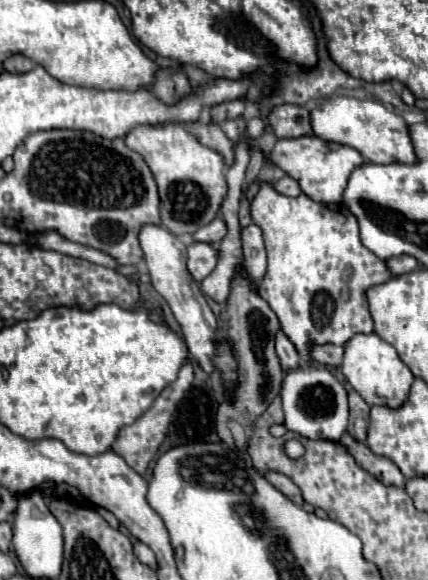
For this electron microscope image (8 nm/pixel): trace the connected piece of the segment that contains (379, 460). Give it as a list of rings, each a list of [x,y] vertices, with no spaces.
[[[349,432],[343,434],[343,438],[341,438],[339,442],[349,450],[349,454],[351,454],[367,472],[371,472],[371,474],[373,474],[377,480],[381,480],[383,484],[405,486],[407,478],[405,478],[405,476],[401,478],[401,470],[399,470],[389,458],[373,454],[367,444],[357,442]]]

